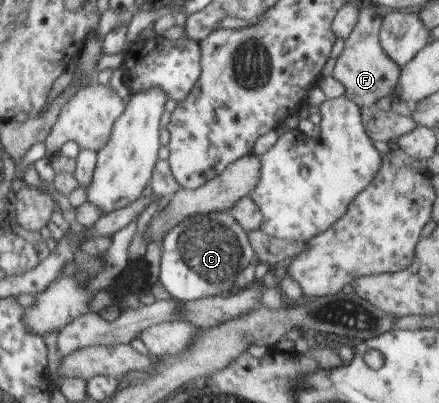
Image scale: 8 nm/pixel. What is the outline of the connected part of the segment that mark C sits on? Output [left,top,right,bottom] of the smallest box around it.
[160,211,260,302]

